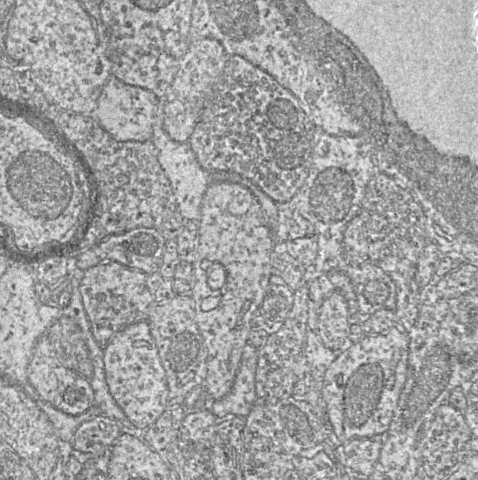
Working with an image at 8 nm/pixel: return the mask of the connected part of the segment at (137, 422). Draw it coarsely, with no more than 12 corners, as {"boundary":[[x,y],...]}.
{"boundary":[[147,321],[104,347],[111,396],[137,429],[166,410],[167,376]]}

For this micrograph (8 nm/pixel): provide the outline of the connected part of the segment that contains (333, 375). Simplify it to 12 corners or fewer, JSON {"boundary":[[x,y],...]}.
{"boundary":[[397,324],[333,361],[321,395],[339,443],[387,432],[406,381]]}

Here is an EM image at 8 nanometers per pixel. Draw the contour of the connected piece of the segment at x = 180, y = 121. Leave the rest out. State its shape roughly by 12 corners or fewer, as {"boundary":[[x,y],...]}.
{"boundary":[[190,42],[165,96],[163,128],[188,142],[230,57]]}

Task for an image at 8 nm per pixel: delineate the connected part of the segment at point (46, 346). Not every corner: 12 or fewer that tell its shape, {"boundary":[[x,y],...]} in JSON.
{"boundary":[[47,333],[27,378],[43,400],[80,415],[95,405],[90,381],[61,363]]}

